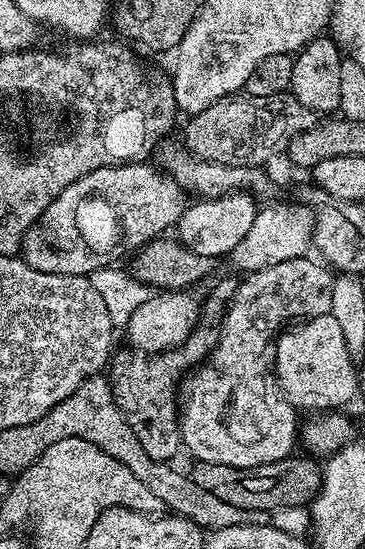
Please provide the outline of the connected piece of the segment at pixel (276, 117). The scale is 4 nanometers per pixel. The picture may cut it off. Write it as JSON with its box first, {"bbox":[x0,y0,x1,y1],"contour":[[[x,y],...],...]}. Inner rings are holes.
{"bbox":[182,91,316,167],"contour":[[[287,91],[267,97],[222,97],[212,103],[212,107],[204,107],[204,111],[193,114],[187,121],[190,122],[182,133],[182,141],[187,151],[194,156],[191,158],[207,165],[262,167],[281,149],[283,152],[295,135],[311,129],[316,123],[316,114]]]}

